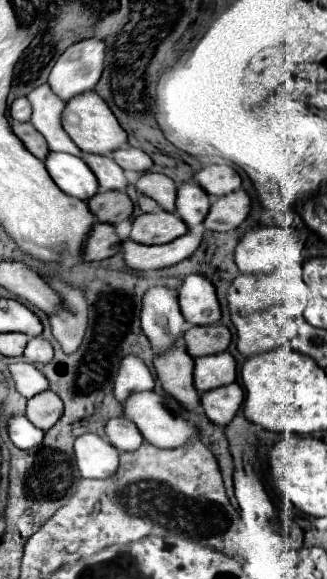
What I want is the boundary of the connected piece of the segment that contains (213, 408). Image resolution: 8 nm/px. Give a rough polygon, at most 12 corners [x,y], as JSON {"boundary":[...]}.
{"boundary":[[238,383],[202,393],[214,425],[228,425],[244,401]]}

